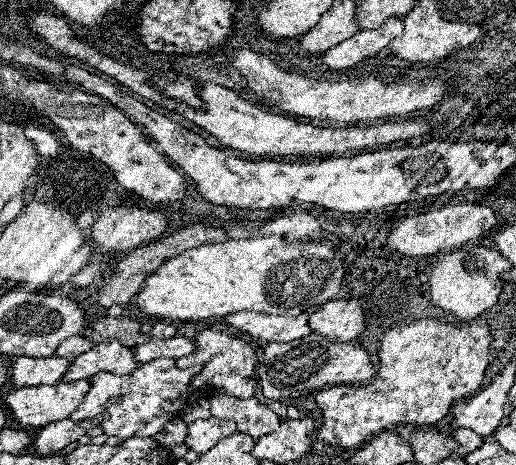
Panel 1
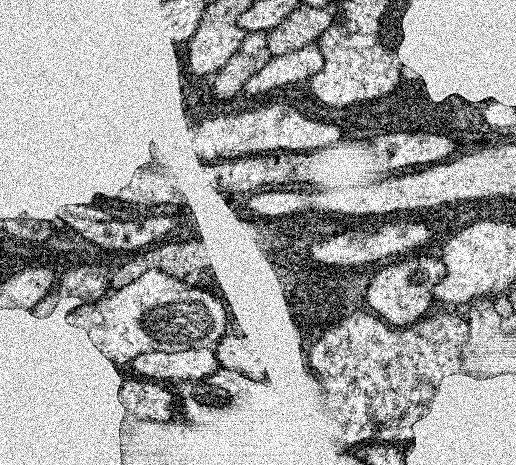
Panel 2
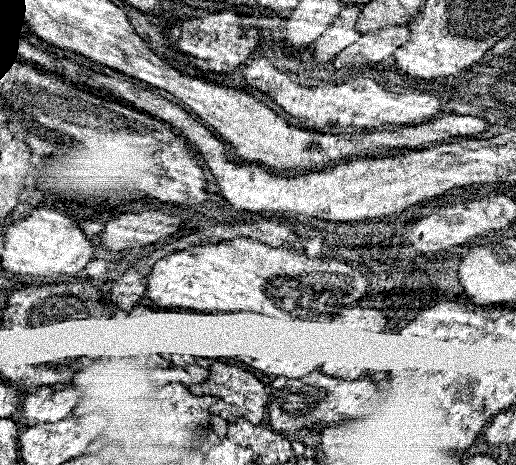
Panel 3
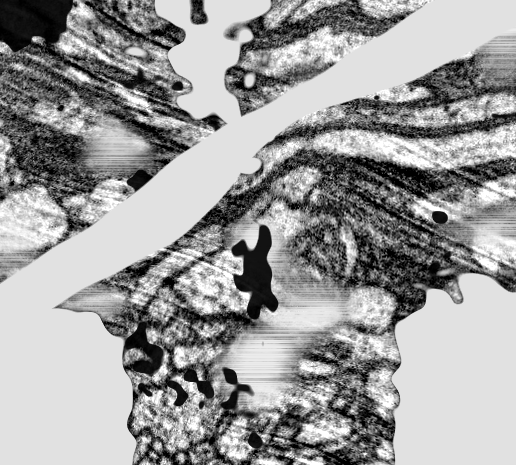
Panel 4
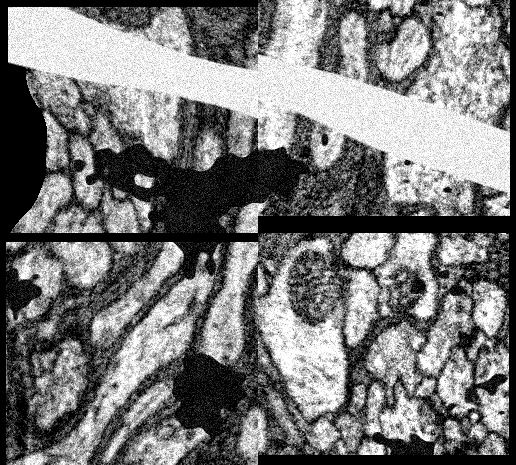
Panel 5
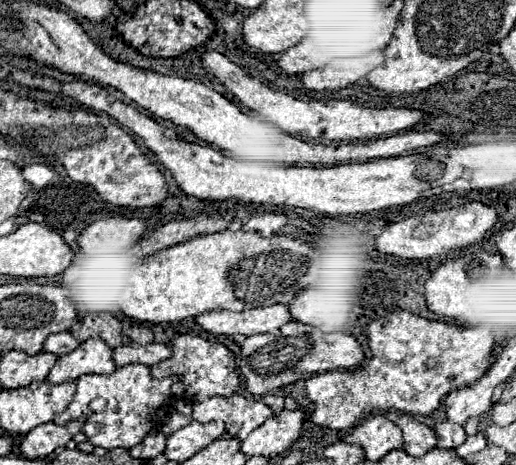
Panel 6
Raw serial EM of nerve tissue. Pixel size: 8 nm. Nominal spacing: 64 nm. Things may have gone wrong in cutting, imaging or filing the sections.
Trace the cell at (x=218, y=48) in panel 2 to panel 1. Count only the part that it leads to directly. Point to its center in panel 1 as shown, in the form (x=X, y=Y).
(x=302, y=1)

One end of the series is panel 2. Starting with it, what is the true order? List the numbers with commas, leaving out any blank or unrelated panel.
2, 4, 5, 3, 6, 1

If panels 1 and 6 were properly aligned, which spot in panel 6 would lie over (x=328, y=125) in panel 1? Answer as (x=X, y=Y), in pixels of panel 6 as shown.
(x=315, y=139)

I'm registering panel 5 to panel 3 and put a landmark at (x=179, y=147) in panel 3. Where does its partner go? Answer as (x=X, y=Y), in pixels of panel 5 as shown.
(x=157, y=413)

